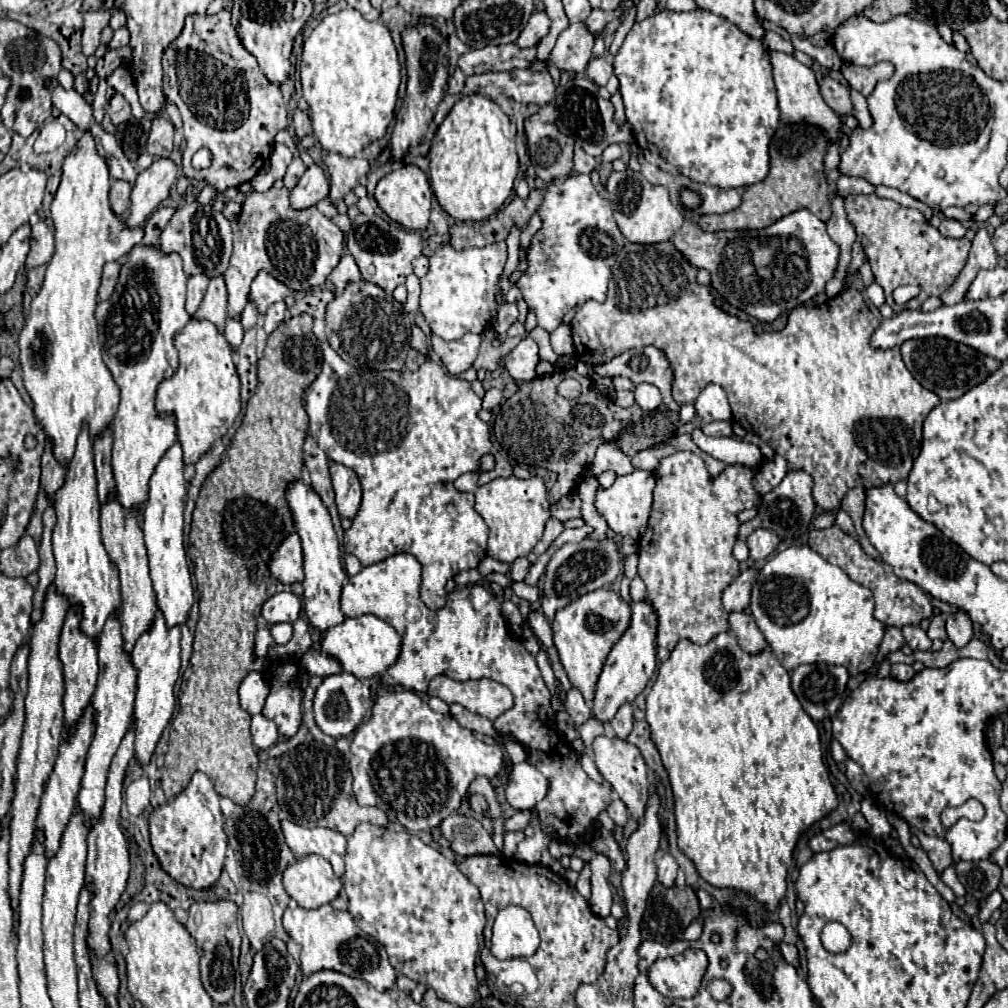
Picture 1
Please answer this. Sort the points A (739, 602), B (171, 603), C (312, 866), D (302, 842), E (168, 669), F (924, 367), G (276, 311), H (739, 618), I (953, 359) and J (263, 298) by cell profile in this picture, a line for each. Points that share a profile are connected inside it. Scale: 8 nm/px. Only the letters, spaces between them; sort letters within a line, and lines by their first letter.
A
B
C
D
E
F I
G
H
J

